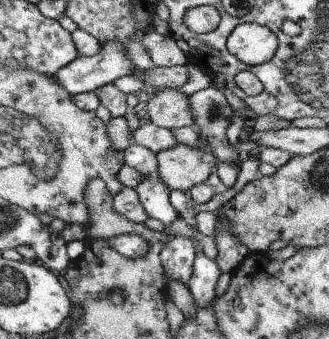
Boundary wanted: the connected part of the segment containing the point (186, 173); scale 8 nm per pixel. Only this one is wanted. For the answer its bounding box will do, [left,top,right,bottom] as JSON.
[155,136,216,191]

